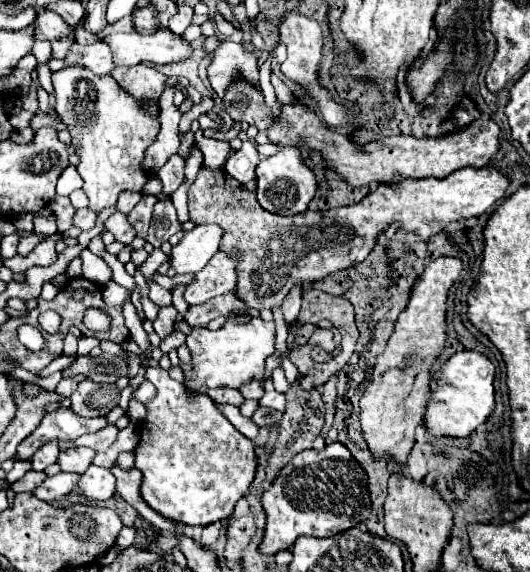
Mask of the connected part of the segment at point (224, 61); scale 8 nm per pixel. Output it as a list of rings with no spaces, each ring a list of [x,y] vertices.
[[[223,39],[219,41],[217,49],[211,55],[207,77],[213,91],[219,97],[223,97],[225,85],[229,85],[229,79],[235,79],[235,77],[245,77],[245,81],[253,81],[253,85],[257,85],[259,83],[257,57],[249,53],[243,45]]]

